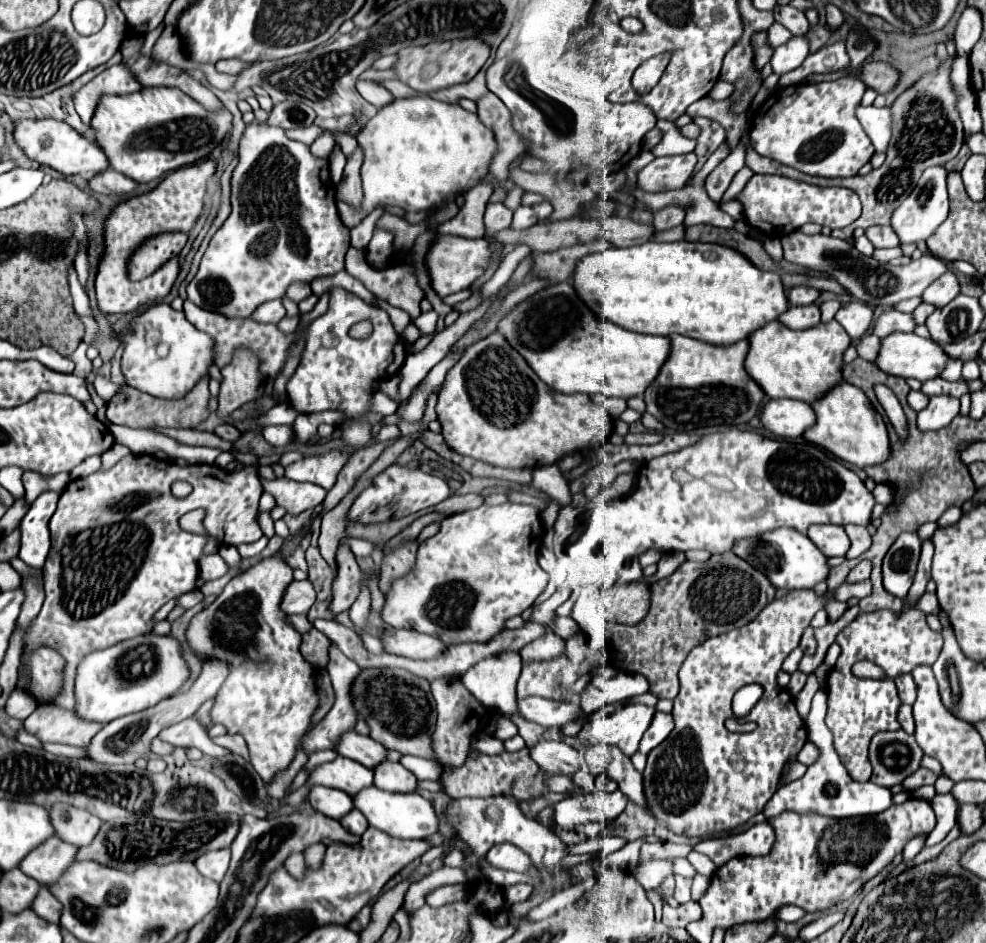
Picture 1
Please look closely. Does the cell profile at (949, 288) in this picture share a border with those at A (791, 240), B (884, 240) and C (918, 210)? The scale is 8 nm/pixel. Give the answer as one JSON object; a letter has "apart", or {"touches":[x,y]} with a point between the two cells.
{"A":{"touches":[935,280]},"B":"apart","C":"apart"}

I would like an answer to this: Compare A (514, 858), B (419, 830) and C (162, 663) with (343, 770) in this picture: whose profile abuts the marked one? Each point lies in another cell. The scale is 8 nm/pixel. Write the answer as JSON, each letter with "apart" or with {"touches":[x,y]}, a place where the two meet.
{"A":"apart","B":{"touches":[361,789]},"C":"apart"}

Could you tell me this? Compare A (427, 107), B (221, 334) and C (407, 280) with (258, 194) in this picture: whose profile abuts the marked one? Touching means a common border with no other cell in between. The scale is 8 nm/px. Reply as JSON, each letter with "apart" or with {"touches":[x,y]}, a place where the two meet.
{"A":{"touches":[340,217]},"B":{"touches":[215,311]},"C":{"touches":[344,257]}}

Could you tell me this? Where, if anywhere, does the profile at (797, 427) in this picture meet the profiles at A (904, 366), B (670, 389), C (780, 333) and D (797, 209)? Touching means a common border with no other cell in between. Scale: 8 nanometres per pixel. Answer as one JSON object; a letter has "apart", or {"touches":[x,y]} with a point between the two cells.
{"A":"apart","B":{"touches":[760,408]},"C":{"touches":[789,398]},"D":"apart"}

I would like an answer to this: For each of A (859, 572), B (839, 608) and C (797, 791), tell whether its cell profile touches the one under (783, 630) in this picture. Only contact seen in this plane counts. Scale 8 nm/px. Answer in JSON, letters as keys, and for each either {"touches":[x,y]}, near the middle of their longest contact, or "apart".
{"A":{"touches":[856,582]},"B":{"touches":[834,599]},"C":{"touches":[769,799]}}

